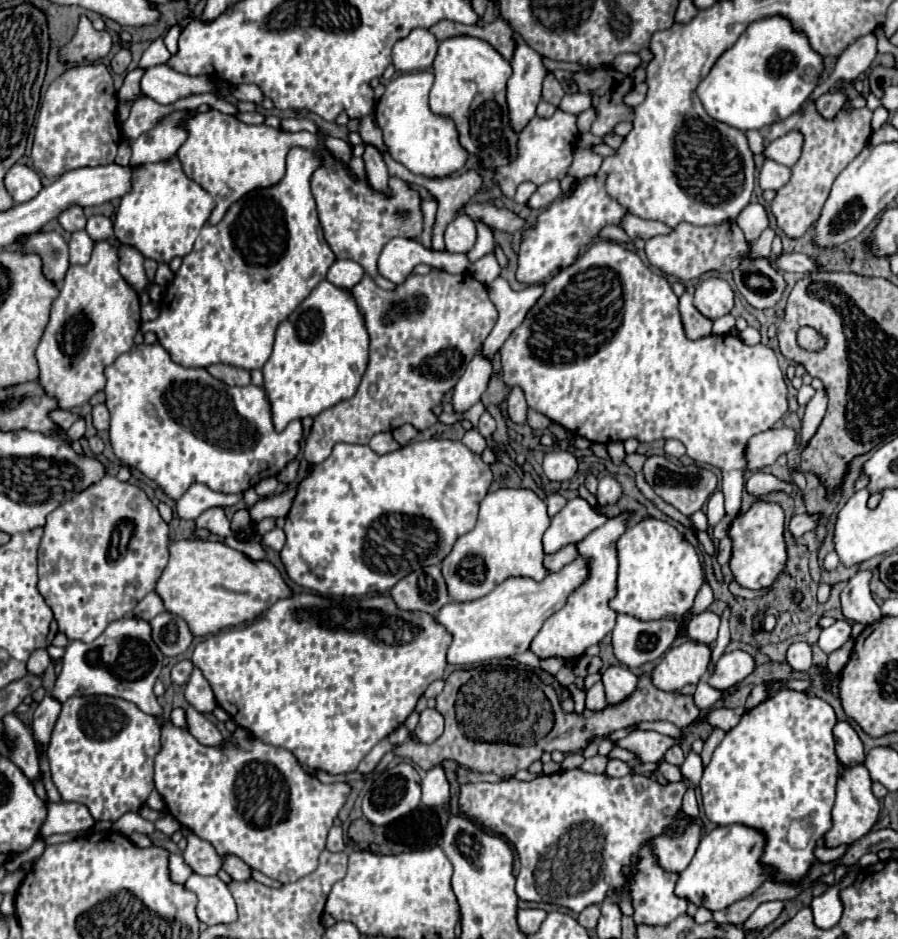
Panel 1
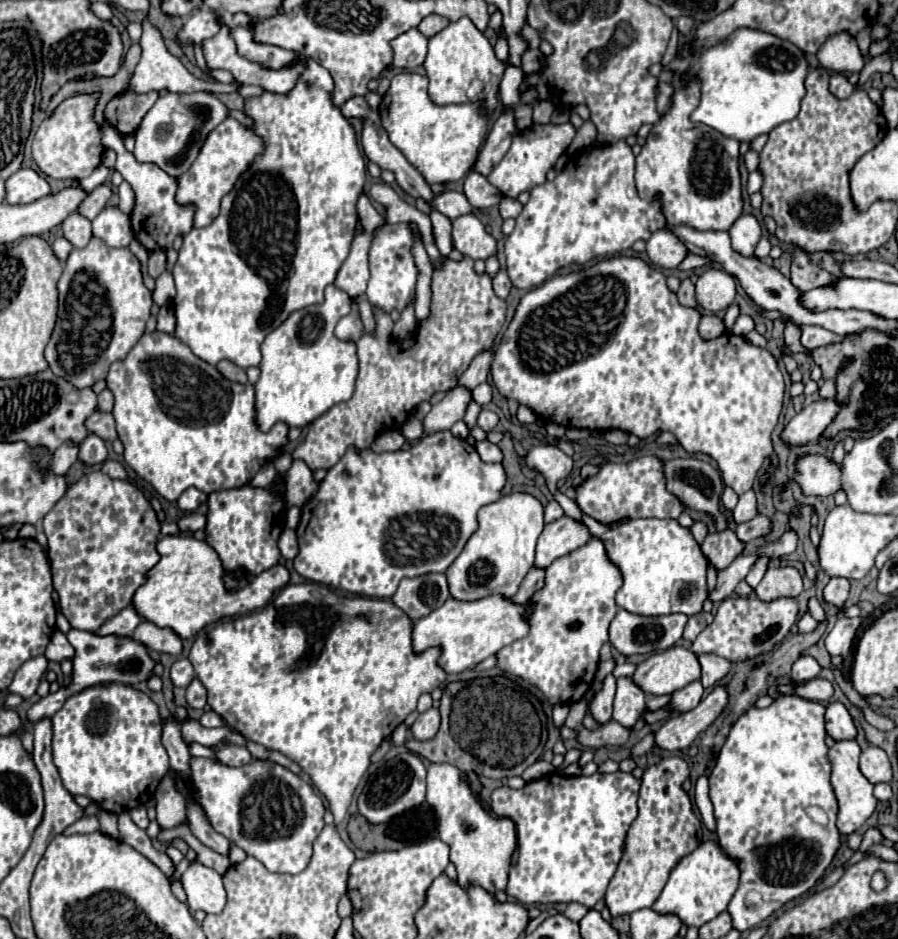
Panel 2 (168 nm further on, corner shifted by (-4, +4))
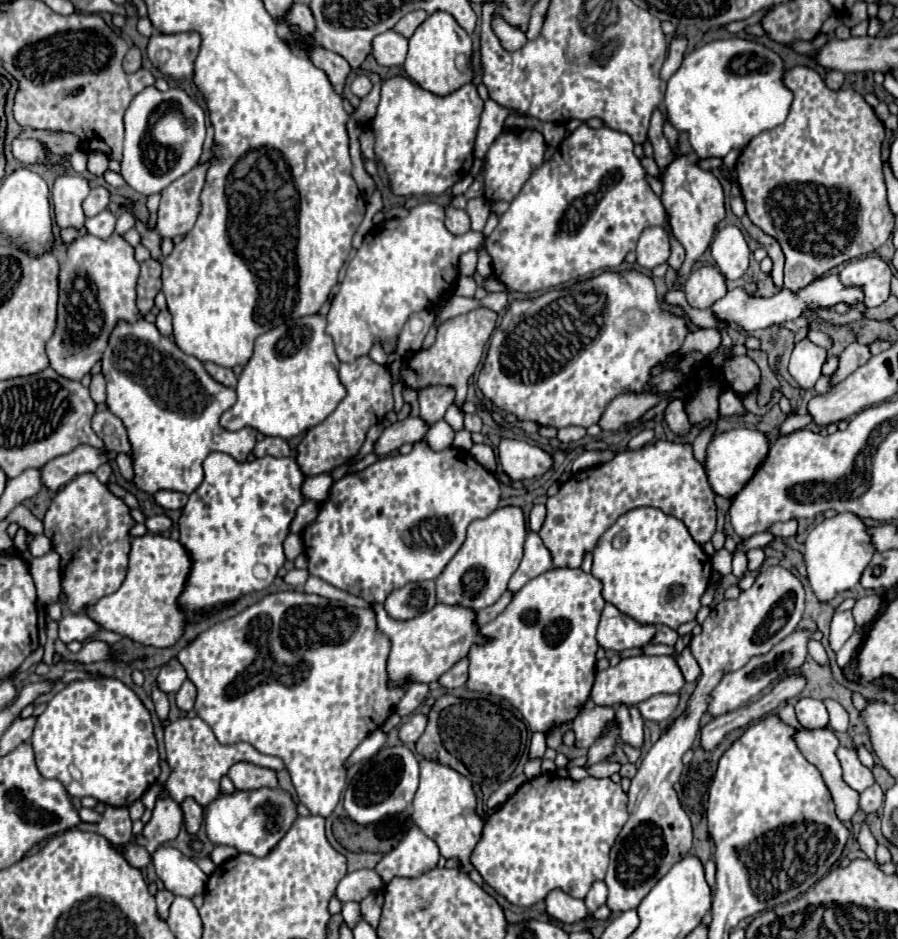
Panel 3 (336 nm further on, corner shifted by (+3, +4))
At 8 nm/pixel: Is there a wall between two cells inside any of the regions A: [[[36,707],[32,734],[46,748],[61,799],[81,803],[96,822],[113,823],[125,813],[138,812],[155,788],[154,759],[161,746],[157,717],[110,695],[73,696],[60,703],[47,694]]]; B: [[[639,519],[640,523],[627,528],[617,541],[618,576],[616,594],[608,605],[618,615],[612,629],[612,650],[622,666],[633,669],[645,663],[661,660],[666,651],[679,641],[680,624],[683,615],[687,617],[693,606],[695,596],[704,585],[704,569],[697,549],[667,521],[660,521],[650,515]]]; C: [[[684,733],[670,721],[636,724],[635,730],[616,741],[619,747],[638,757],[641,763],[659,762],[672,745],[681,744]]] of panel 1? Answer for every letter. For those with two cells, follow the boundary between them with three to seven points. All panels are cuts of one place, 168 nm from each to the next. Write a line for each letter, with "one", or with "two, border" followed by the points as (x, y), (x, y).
A: two, border (62, 703), (52, 727), (47, 748)
B: two, border (618, 614), (631, 614), (640, 620), (653, 620), (665, 617), (680, 620)
C: two, border (635, 728), (642, 730), (651, 729), (669, 735), (672, 738), (682, 737)

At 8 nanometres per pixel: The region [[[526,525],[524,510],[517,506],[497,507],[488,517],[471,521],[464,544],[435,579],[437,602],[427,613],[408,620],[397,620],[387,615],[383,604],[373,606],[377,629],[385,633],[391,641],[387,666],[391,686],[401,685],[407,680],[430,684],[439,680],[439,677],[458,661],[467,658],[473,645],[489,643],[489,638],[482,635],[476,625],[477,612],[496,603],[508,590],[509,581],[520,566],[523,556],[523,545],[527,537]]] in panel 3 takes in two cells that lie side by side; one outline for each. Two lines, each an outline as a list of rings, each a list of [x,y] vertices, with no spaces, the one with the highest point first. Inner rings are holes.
[[[497,507],[488,517],[475,519],[467,527],[467,535],[460,550],[449,561],[444,571],[435,579],[437,602],[445,605],[461,605],[471,608],[473,612],[488,608],[508,590],[509,581],[520,566],[523,556],[523,545],[527,537],[526,519],[521,507]]]
[[[383,604],[373,606],[376,613],[377,629],[391,641],[388,657],[388,673],[391,686],[401,685],[407,680],[430,684],[449,671],[454,664],[469,655],[473,645],[489,643],[489,638],[482,635],[476,625],[477,612],[461,605],[436,605],[427,613],[408,620],[392,619]]]

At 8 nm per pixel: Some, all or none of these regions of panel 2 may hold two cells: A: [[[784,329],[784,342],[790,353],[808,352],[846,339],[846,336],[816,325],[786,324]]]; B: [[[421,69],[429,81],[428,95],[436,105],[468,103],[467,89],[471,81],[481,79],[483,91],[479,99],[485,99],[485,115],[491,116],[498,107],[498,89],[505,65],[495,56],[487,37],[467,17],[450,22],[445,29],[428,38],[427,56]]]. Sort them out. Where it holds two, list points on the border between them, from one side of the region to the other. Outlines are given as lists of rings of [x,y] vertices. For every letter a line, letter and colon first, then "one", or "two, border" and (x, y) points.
A: two, border (796, 324), (799, 330), (799, 342), (809, 350)
B: one

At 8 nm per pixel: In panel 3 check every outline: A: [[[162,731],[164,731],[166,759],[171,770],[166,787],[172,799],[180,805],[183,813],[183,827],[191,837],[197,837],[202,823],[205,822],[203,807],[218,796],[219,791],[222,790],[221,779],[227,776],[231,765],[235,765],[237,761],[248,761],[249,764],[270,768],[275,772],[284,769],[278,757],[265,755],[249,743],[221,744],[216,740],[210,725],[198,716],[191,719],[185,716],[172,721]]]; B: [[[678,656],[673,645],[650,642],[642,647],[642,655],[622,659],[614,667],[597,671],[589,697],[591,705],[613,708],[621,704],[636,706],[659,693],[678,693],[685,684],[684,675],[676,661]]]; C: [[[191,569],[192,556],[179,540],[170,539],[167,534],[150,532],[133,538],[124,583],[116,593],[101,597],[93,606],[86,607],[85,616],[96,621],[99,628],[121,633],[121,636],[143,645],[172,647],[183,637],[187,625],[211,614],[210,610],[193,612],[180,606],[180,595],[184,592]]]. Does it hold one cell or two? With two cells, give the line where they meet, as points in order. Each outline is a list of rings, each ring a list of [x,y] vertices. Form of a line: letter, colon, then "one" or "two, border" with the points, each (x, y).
A: two, border (179, 804), (187, 796), (191, 796), (202, 807)
B: two, border (642, 655), (669, 654), (675, 658)
C: one

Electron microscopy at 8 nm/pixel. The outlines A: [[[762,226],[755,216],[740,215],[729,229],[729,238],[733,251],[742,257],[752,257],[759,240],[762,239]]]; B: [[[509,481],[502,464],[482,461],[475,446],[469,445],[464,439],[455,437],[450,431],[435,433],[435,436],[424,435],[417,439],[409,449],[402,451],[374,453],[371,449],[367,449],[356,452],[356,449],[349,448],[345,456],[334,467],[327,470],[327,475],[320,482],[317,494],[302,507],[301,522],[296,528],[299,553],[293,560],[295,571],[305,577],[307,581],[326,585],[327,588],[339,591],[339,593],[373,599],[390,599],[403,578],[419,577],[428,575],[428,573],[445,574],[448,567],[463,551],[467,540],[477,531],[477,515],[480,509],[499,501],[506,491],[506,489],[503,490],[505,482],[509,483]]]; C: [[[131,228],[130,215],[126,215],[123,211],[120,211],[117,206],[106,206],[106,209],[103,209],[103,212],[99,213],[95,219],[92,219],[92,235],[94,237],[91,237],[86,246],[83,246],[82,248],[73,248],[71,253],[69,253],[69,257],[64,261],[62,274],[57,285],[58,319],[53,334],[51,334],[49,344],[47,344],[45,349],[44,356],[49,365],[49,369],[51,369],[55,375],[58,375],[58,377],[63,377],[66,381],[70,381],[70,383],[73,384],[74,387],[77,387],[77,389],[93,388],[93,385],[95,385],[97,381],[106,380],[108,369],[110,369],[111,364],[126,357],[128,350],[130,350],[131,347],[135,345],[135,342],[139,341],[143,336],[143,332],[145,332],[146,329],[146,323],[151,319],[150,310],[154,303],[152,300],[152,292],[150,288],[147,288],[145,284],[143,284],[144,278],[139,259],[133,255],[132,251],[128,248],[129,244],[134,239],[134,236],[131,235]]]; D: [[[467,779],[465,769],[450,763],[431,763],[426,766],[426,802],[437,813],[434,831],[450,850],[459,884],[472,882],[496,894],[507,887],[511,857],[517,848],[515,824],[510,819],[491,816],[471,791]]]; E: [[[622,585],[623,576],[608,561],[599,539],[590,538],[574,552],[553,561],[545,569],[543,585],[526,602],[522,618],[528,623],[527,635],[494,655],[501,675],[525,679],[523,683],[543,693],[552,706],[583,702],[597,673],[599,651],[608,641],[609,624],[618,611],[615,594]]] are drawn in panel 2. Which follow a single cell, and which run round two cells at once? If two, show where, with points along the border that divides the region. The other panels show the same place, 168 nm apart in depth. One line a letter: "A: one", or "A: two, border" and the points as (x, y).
A: one
B: one
C: two, border (94, 236), (97, 236), (110, 246), (127, 247)
D: one
E: one

